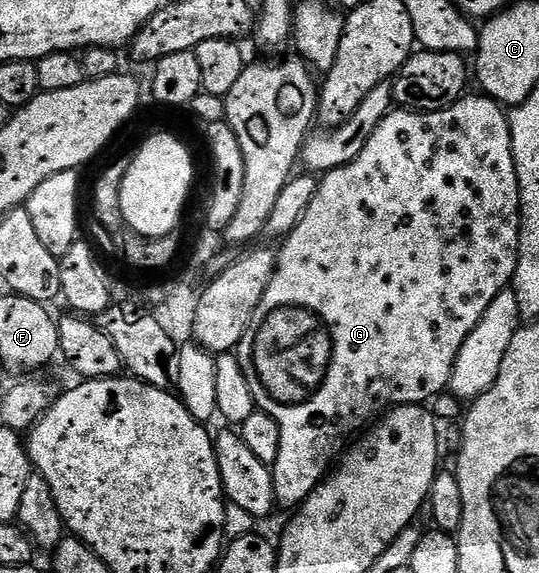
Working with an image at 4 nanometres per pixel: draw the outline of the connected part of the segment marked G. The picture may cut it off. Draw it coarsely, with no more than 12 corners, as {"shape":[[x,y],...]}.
{"shape":[[504,106],[392,108],[239,340],[302,505],[515,280]]}

